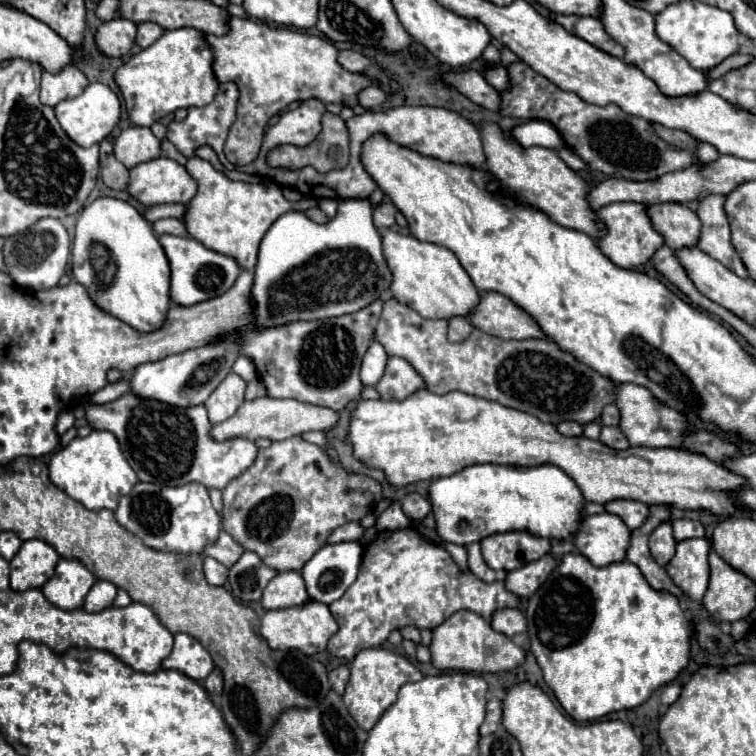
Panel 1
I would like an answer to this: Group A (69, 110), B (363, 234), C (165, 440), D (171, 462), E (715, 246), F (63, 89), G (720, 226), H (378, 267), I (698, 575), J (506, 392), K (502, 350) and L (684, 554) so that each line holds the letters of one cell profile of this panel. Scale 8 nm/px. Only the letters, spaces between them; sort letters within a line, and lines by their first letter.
A
B H
C D
E G
F
I L
J K

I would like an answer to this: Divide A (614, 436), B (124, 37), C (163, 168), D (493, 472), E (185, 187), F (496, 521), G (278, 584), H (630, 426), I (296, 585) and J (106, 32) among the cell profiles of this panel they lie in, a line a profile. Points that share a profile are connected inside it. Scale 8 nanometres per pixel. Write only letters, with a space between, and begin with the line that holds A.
A
B J
C E
D F
G I
H

